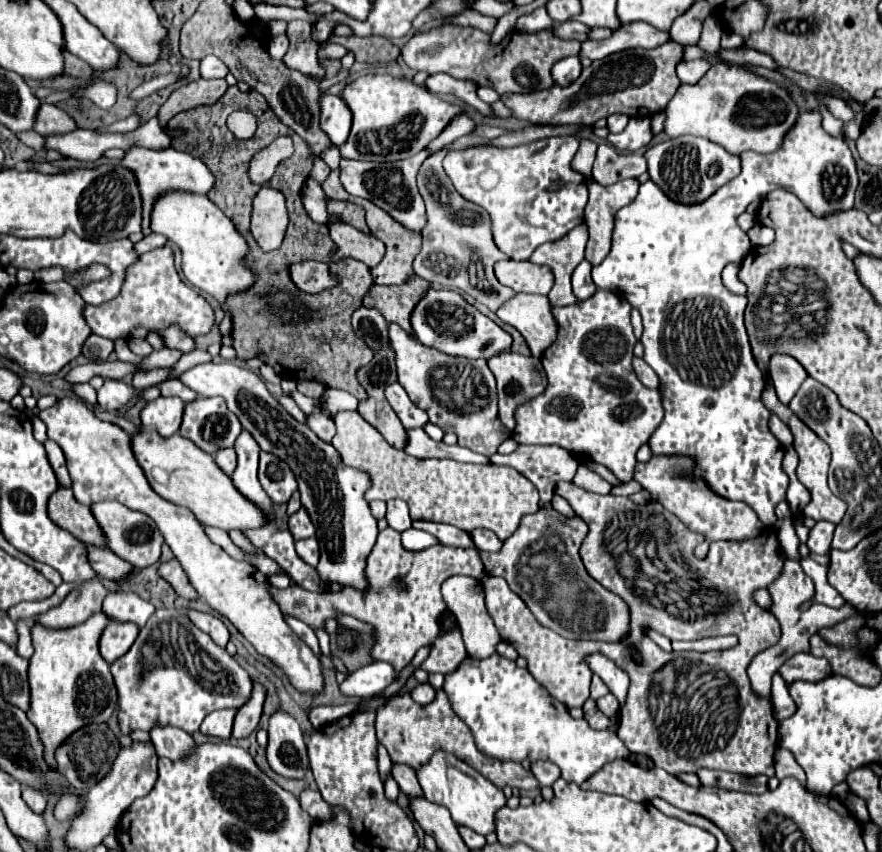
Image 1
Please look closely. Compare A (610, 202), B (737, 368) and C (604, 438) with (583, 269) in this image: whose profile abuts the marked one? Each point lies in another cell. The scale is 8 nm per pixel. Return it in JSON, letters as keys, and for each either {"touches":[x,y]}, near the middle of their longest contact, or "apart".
{"A":{"touches":[588,262]},"B":{"touches":[592,279]},"C":{"touches":[590,297]}}

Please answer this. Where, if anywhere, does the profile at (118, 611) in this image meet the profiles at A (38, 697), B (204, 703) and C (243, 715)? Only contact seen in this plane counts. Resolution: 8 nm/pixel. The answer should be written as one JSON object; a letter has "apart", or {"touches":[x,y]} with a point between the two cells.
{"A":{"touches":[107,615]},"B":{"touches":[149,618]},"C":"apart"}

